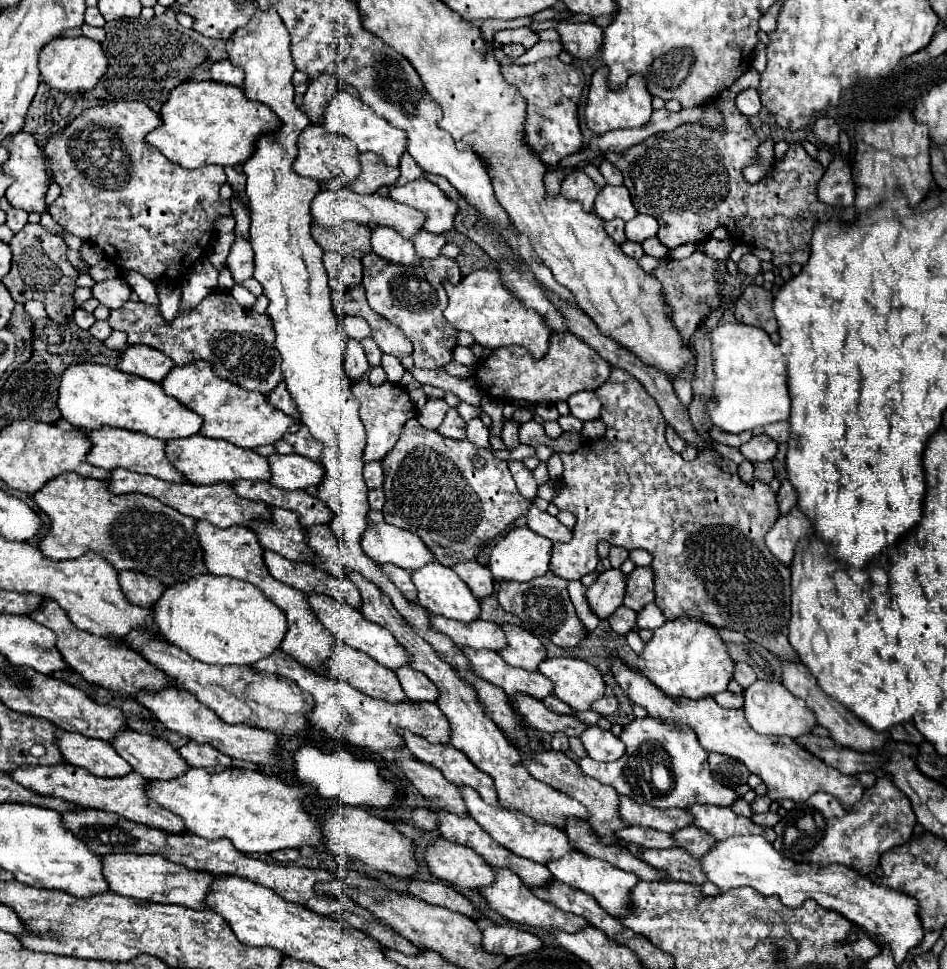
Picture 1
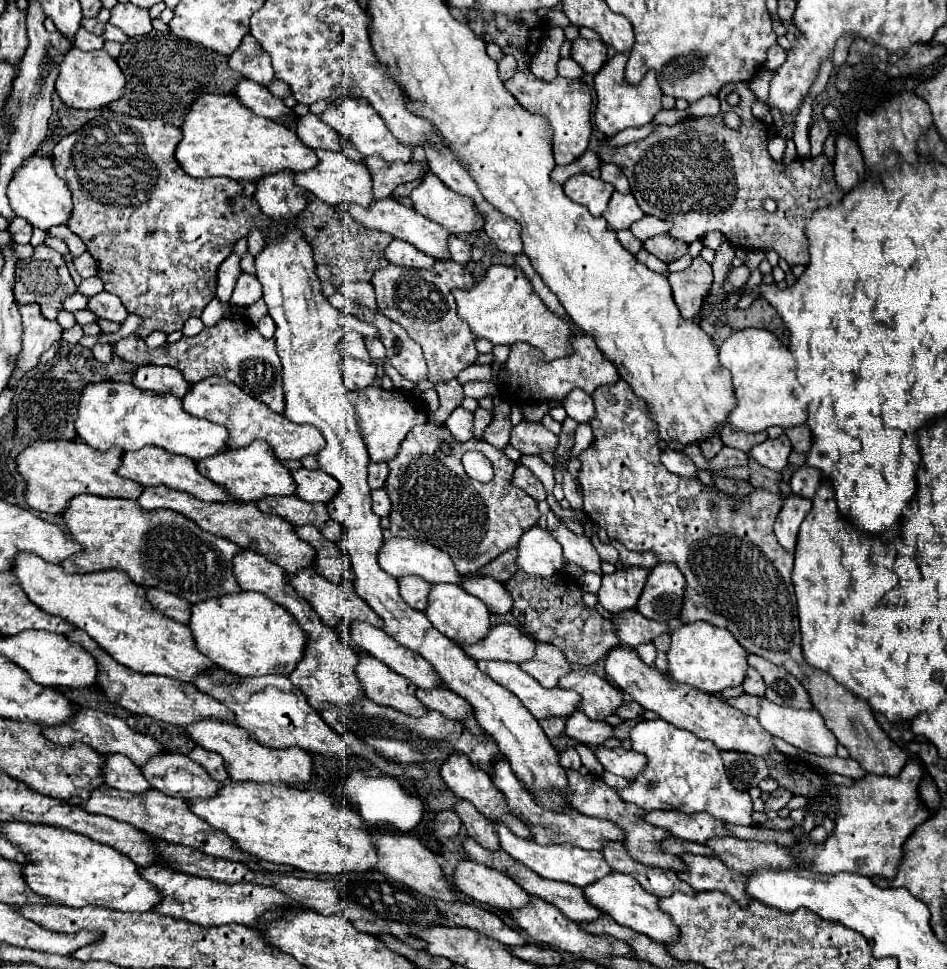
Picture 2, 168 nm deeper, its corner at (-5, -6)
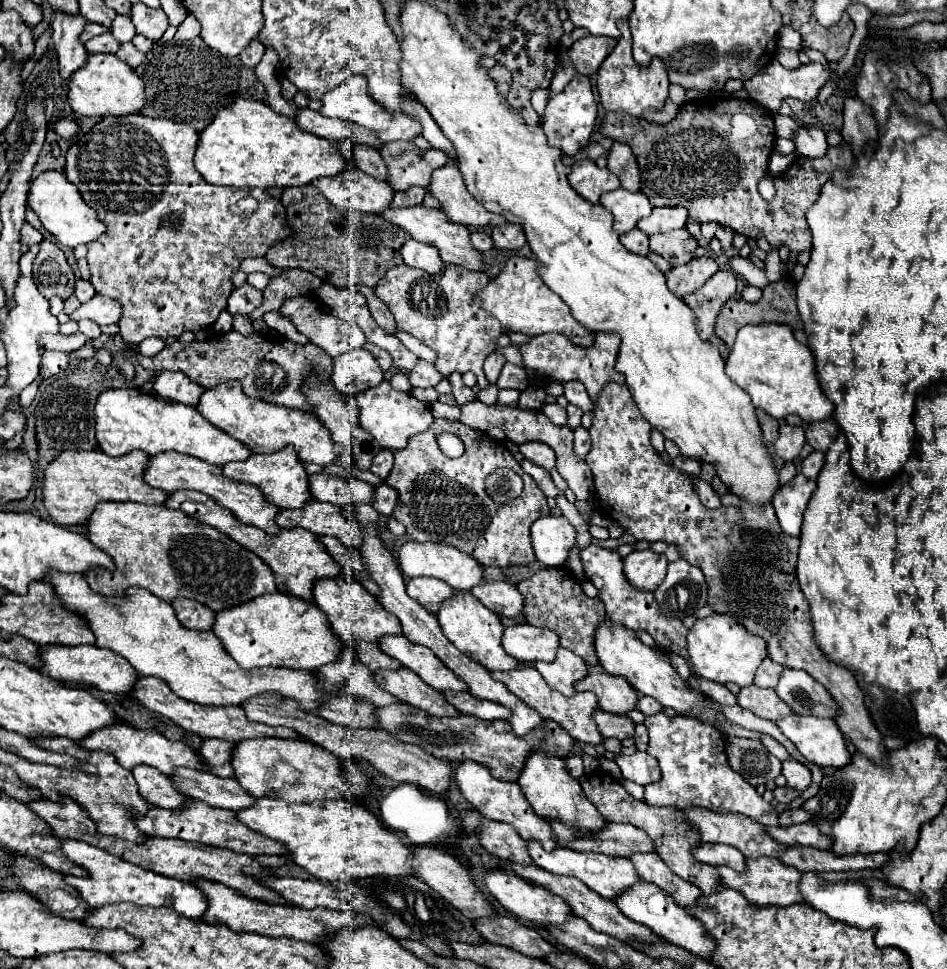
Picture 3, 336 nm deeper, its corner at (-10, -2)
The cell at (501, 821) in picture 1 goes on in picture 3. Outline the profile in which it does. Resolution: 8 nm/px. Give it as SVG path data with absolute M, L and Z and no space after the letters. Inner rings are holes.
M526 841L528 853L532 857L532 861L542 867L544 871L552 873L552 875L566 875L566 877L576 877L582 883L586 883L592 891L596 891L598 895L606 897L606 899L614 899L620 891L624 891L626 887L630 887L638 875L636 869L632 867L632 863L624 857L608 857L608 855L600 855L600 853L580 853L580 851L572 851L572 849L564 849L564 847L556 847L552 851L544 851L540 843Z

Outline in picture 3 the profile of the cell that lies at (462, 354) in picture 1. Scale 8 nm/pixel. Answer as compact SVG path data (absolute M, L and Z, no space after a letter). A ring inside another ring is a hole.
M508 345L508 347L498 347L498 353L506 357L506 361L510 363L516 363L516 365L522 365L522 355L518 351L518 347L514 345Z

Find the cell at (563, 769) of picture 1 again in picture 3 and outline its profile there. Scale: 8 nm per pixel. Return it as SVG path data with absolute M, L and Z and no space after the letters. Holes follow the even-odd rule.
M608 773L602 775L582 775L580 777L580 785L584 789L584 793L588 795L588 799L594 803L594 807L602 813L602 817L606 821L614 821L614 823L632 823L640 829L644 829L648 833L648 837L652 839L654 843L654 851L664 859L664 863L680 877L684 877L686 881L694 883L696 887L702 889L704 895L710 895L714 891L720 889L720 881L718 881L718 873L712 865L706 865L706 863L700 863L692 857L690 849L692 845L700 843L700 837L698 833L688 827L688 823L684 821L684 815L678 811L676 815L676 809L674 807L652 807L644 801L638 801L634 799L630 793L626 793L626 789L614 781ZM682 827L684 827L684 835L682 835Z

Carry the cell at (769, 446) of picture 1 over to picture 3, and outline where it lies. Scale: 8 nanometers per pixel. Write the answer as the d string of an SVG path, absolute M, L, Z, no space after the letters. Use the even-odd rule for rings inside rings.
M782 425L780 435L774 443L774 451L780 459L792 461L800 455L802 445L804 445L804 429L802 427L792 427L792 425Z

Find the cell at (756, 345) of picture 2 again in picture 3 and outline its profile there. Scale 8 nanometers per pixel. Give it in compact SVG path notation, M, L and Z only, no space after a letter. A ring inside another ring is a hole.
M764 323L744 325L726 359L726 373L752 397L752 405L762 409L774 419L798 415L804 421L822 421L832 415L834 405L820 391L814 357L807 344L802 344L792 335L786 325Z

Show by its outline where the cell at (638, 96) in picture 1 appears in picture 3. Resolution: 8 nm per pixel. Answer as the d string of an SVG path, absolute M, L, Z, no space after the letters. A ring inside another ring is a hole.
M618 21L618 29L622 37L618 39L618 45L614 51L606 57L606 61L600 65L596 87L600 95L600 103L608 113L628 113L632 117L642 117L648 109L660 111L664 107L664 101L668 99L668 75L664 63L656 57L648 67L636 67L632 59L632 35L626 21Z

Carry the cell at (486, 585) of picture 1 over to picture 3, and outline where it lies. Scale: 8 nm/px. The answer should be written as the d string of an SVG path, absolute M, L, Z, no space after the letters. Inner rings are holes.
M482 581L472 589L472 595L478 597L494 613L506 617L520 615L524 607L520 591L506 581Z

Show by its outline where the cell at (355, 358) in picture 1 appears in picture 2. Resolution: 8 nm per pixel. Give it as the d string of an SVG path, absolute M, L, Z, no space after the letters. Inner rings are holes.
M347 357L341 361L341 371L343 371L343 383L345 383L347 391L357 391L357 389L365 389L373 383L377 369L369 361Z

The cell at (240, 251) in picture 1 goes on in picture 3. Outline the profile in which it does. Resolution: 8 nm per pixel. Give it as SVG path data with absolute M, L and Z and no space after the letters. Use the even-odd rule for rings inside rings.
M250 283L238 287L232 291L230 299L228 299L228 311L232 315L236 313L252 313L254 309L258 309L262 305L262 291L252 287Z

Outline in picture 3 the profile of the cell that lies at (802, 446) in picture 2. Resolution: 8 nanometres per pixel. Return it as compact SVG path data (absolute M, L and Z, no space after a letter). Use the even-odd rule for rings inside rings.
M832 419L810 423L806 429L806 443L810 443L812 449L822 453L828 451L828 447L834 443L836 437L838 437L838 427Z

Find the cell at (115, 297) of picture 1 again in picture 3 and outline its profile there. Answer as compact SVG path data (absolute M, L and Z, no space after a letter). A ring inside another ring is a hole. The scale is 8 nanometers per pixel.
M94 295L90 301L80 305L80 309L74 311L74 315L70 317L74 321L90 319L96 321L98 325L108 325L120 321L120 311L122 311L122 303L116 303L114 299L104 299L102 295Z

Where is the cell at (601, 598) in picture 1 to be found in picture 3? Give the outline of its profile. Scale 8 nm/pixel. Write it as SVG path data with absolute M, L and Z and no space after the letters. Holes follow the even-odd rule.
M650 549L634 551L624 557L624 575L638 591L654 591L666 577L668 561Z

